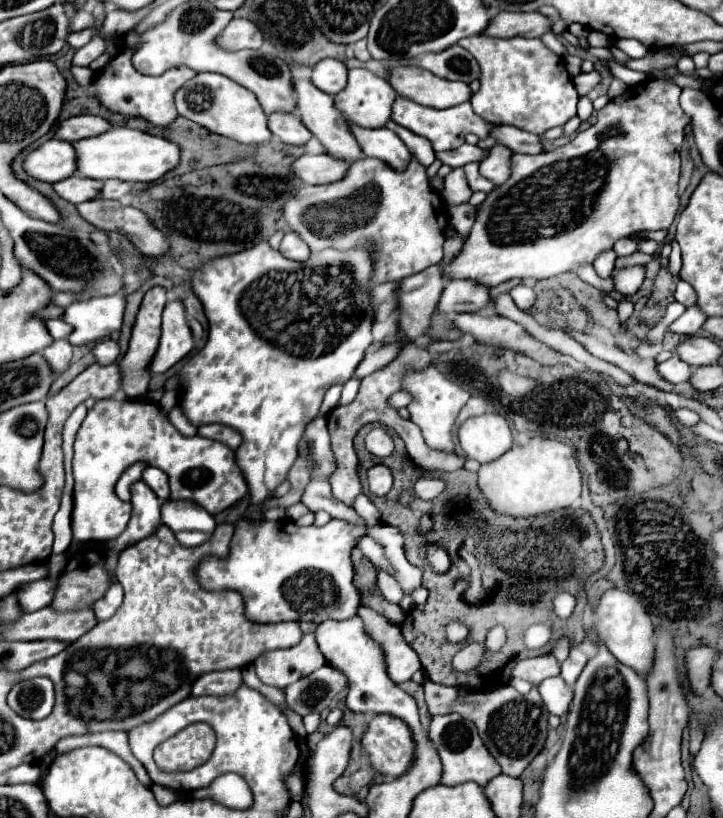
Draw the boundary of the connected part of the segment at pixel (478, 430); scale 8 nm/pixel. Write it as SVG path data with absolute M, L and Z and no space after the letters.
M487 413L481 417L471 417L459 427L459 445L465 457L477 459L479 463L489 463L501 457L511 447L511 429L505 417L497 413Z

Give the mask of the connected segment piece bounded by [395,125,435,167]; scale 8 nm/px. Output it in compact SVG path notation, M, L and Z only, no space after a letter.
M401 125L395 127L395 133L403 139L403 143L407 145L407 149L409 149L411 153L417 153L417 159L419 159L421 165L429 167L429 165L435 161L433 147L431 147L431 143L429 143L425 137L419 137L419 135L411 133L409 129L405 129L405 127L401 127Z

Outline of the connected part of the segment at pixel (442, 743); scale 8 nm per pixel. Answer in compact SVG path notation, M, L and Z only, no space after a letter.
M457 713L433 717L429 737L443 763L443 779L441 779L443 785L459 785L459 783L475 781L477 785L485 787L493 777L497 777L501 773L499 763L493 759L493 755L489 755L487 747L483 745L481 737L477 733L477 727Z

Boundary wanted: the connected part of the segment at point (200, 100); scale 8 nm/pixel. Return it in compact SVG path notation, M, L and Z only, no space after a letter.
M197 73L195 79L191 79L181 89L177 89L175 105L181 117L187 117L203 125L205 129L225 135L229 139L235 139L239 143L271 141L271 131L267 127L267 115L263 113L257 97L249 89L241 87L235 81L229 81L227 77L219 73Z

